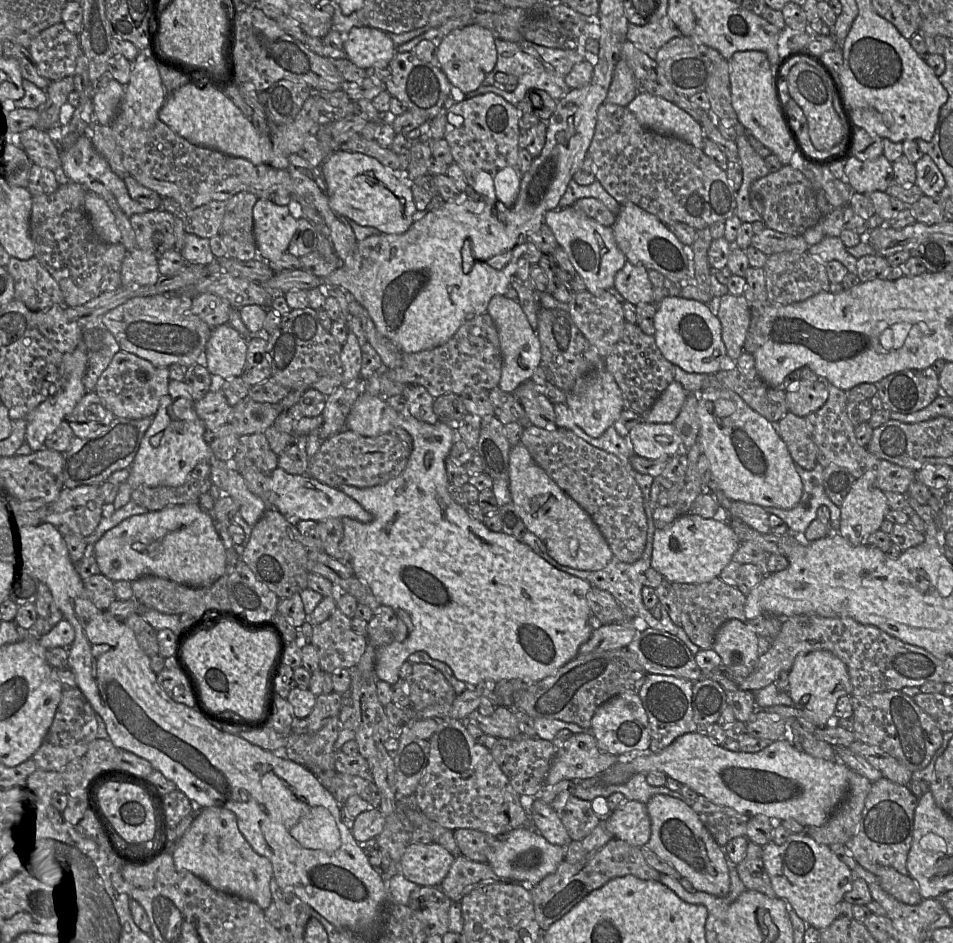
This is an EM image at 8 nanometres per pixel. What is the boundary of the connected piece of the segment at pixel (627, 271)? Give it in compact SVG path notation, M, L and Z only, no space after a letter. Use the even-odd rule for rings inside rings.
M626 261L614 281L614 286L630 303L654 303L653 284L648 275L648 270L641 265L634 265Z

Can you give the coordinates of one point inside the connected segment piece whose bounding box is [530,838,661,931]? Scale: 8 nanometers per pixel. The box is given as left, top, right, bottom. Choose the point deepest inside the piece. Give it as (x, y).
(554, 896)

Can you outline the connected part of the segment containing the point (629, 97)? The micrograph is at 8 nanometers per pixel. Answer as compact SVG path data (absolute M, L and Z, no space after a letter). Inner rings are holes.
M620 58L616 64L605 101L610 104L627 107L637 94L633 72L625 59Z

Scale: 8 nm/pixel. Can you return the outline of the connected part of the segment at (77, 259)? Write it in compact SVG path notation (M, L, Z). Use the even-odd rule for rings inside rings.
M65 181L54 193L34 195L32 198L30 233L34 244L35 258L58 282L63 292L64 304L67 307L84 305L102 293L122 286L121 267L127 250L122 243L105 243L96 236L84 208L87 191L81 184Z

